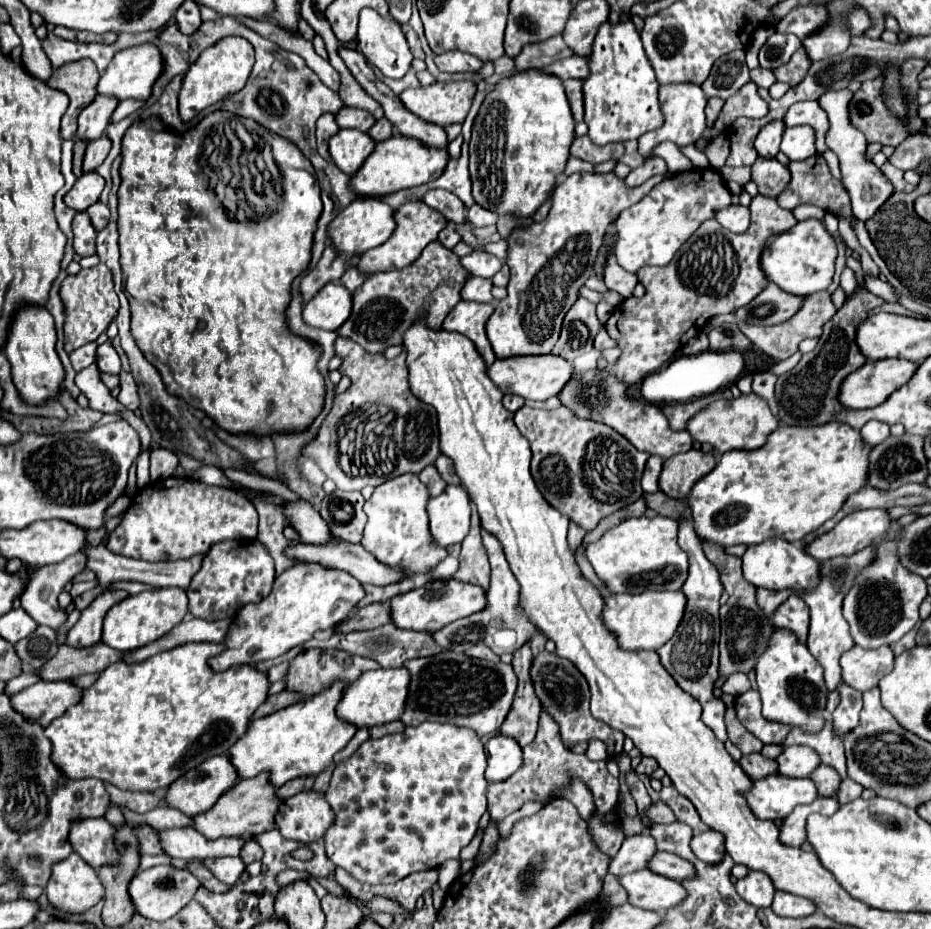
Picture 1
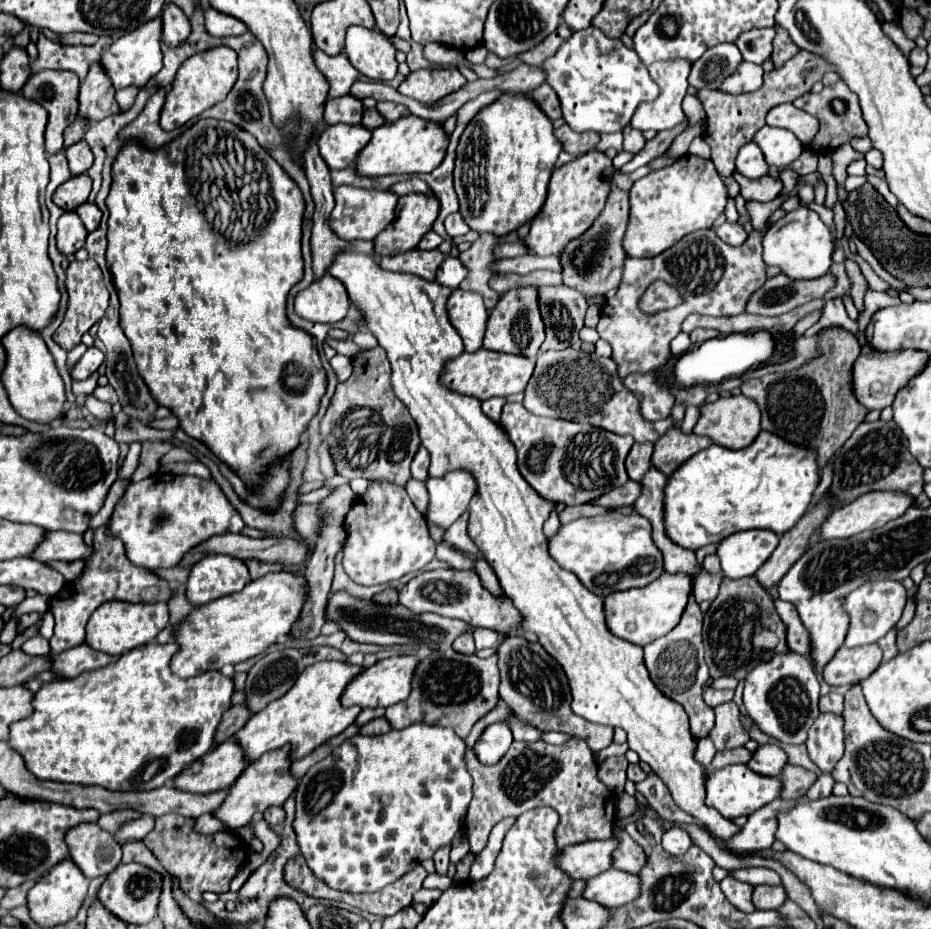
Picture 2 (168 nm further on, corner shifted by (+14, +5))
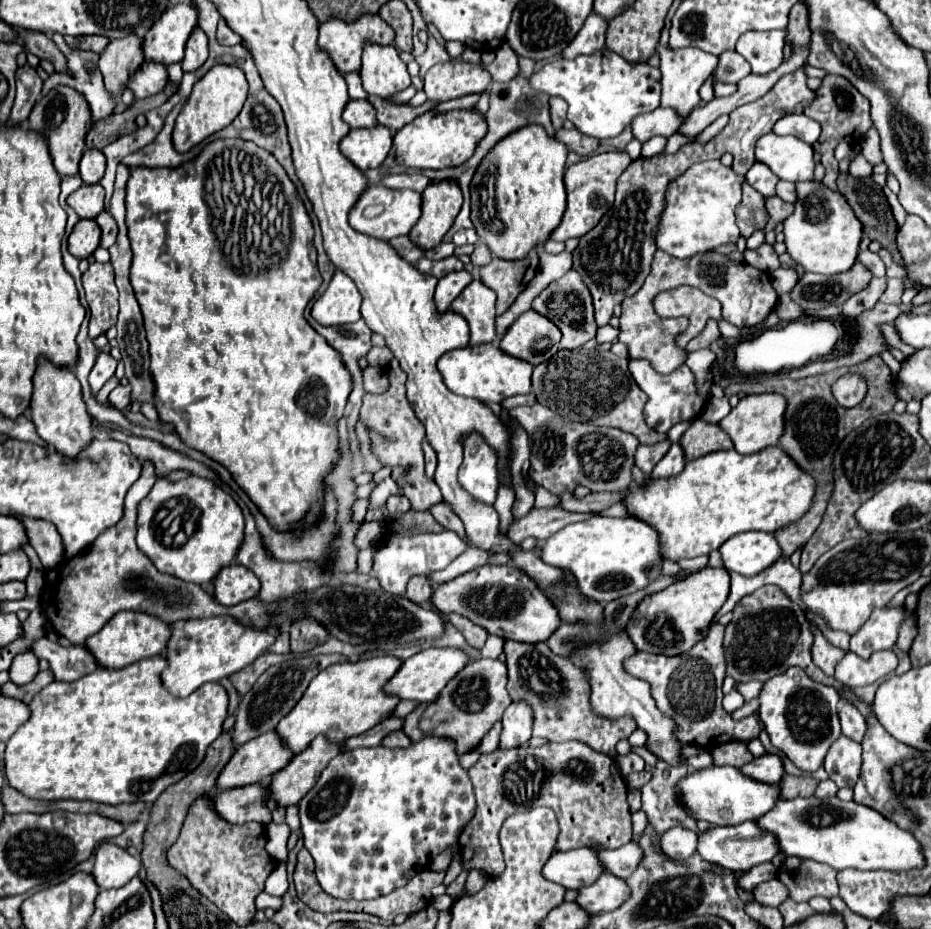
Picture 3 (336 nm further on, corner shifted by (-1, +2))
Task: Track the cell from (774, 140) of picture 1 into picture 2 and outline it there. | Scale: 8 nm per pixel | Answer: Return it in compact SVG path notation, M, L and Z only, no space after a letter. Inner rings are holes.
M753 141L739 149L735 171L749 179L761 179L761 177L769 175L769 165L761 157L761 149L757 149L757 145L753 145Z

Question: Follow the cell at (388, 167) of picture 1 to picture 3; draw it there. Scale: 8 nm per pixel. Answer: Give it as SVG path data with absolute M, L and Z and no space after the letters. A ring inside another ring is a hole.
M430 110L394 134L394 156L398 164L408 168L418 170L452 168L464 164L472 156L478 140L484 134L486 122L484 116L480 116L476 110L452 110L444 114Z

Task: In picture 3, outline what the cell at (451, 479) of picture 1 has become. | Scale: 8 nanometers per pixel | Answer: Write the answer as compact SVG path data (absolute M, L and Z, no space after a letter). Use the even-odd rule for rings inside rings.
M424 442L424 454L426 454L426 476L432 478L434 476L434 470L436 470L436 452L430 448L428 442Z

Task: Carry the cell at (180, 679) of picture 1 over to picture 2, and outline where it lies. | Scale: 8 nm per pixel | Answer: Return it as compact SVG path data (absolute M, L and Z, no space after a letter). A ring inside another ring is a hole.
M149 643L75 679L45 683L33 697L33 713L9 727L9 747L23 757L25 767L41 781L97 785L109 791L149 791L169 783L211 749L213 733L223 711L229 709L233 695L233 681L219 671L209 671L193 679L173 675L169 661L175 651L175 643Z

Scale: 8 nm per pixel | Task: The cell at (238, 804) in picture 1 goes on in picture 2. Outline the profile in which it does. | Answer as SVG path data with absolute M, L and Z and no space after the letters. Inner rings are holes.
M285 745L285 749L263 753L259 759L249 763L245 767L245 771L241 773L241 777L229 789L229 797L227 797L227 801L223 801L221 809L217 809L215 817L219 821L223 821L229 829L239 829L251 821L253 813L265 811L271 805L283 805L299 783L291 773L289 751L291 751L291 745Z

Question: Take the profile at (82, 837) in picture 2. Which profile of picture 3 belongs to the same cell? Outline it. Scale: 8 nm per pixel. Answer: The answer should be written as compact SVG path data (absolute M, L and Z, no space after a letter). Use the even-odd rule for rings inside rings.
M100 842L94 860L94 880L100 888L120 888L128 884L140 870L140 858L114 842Z

